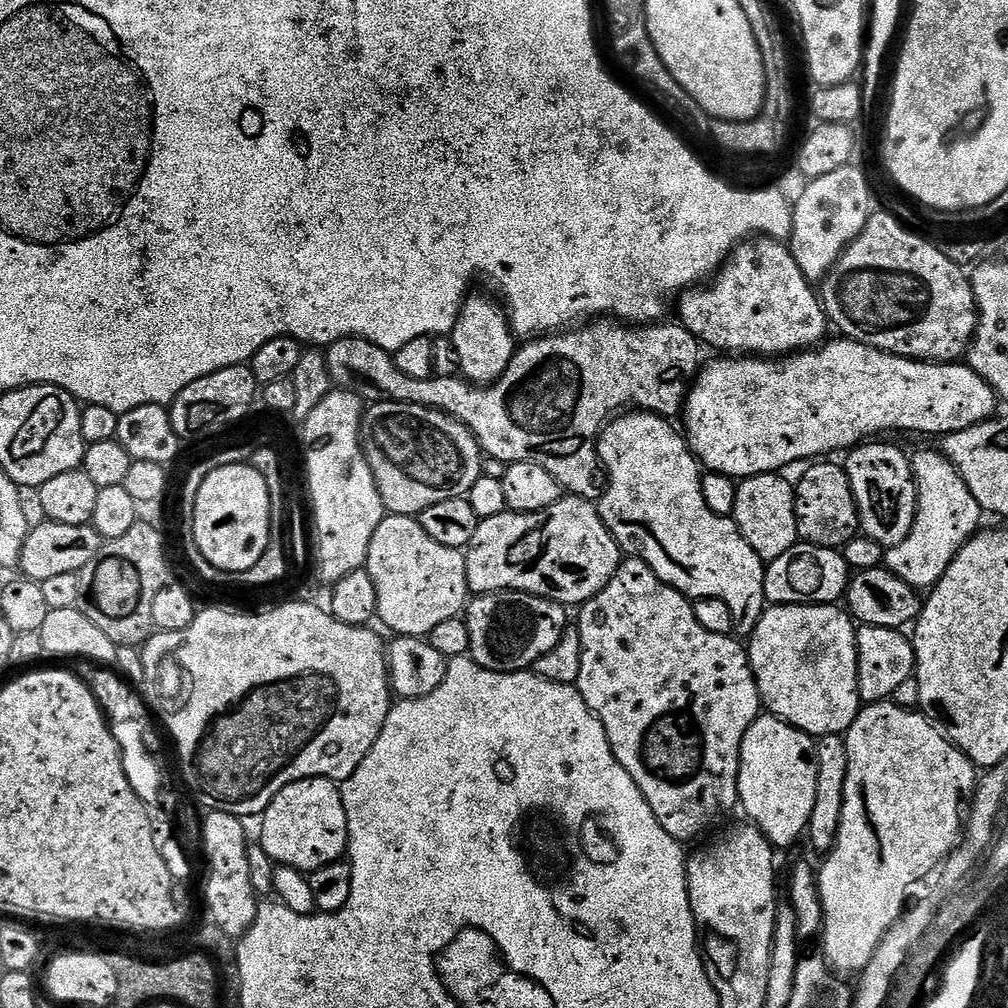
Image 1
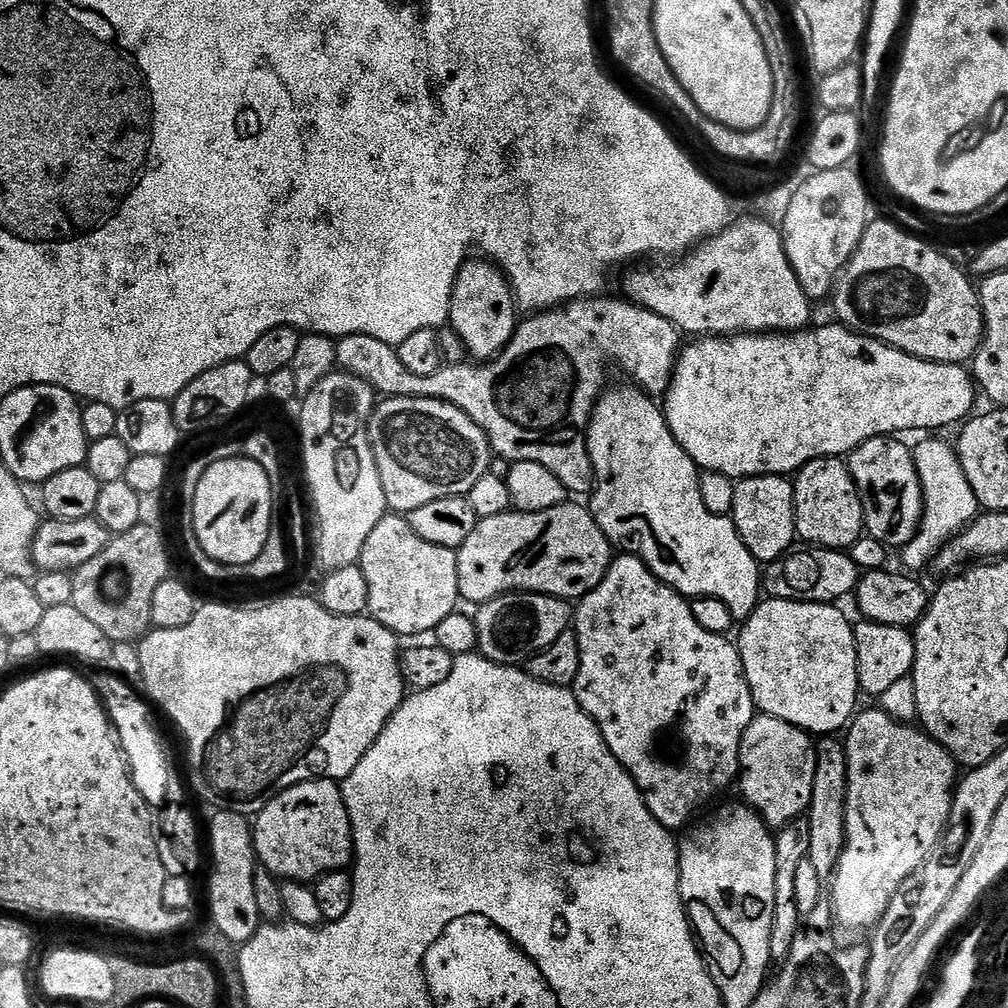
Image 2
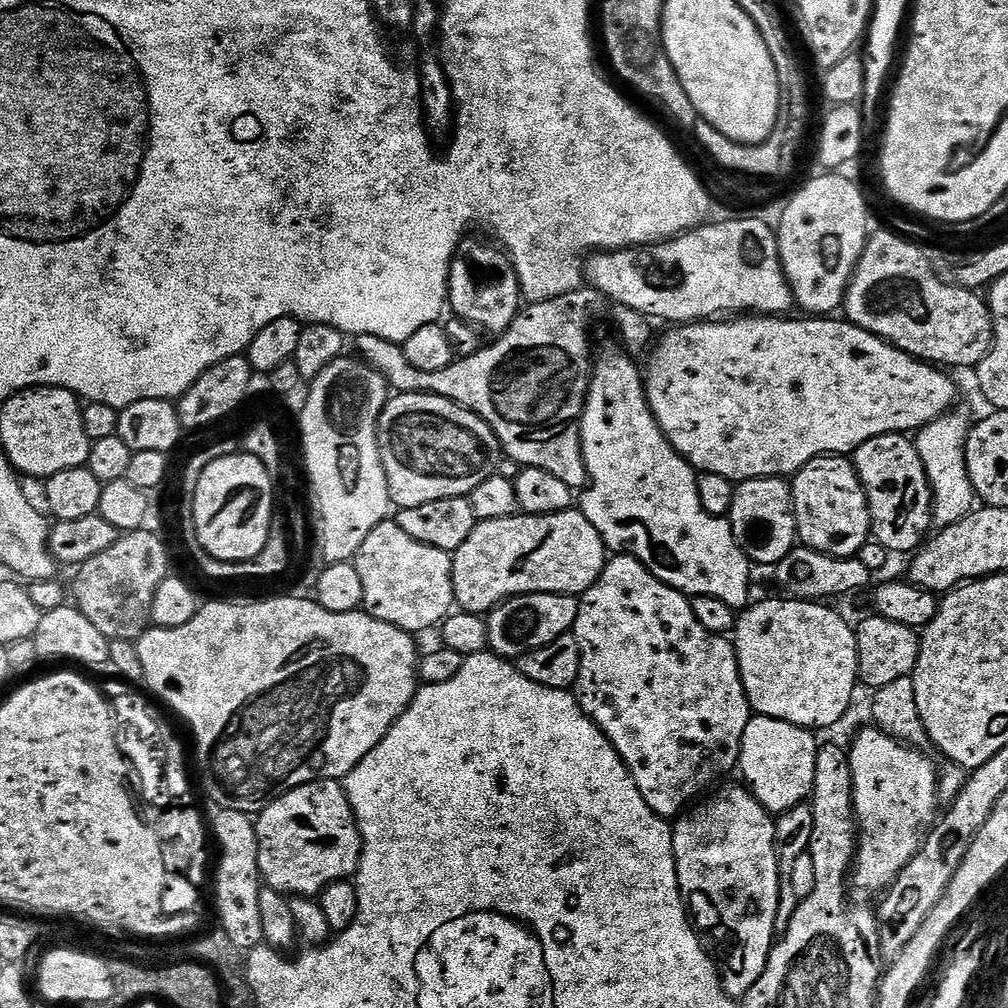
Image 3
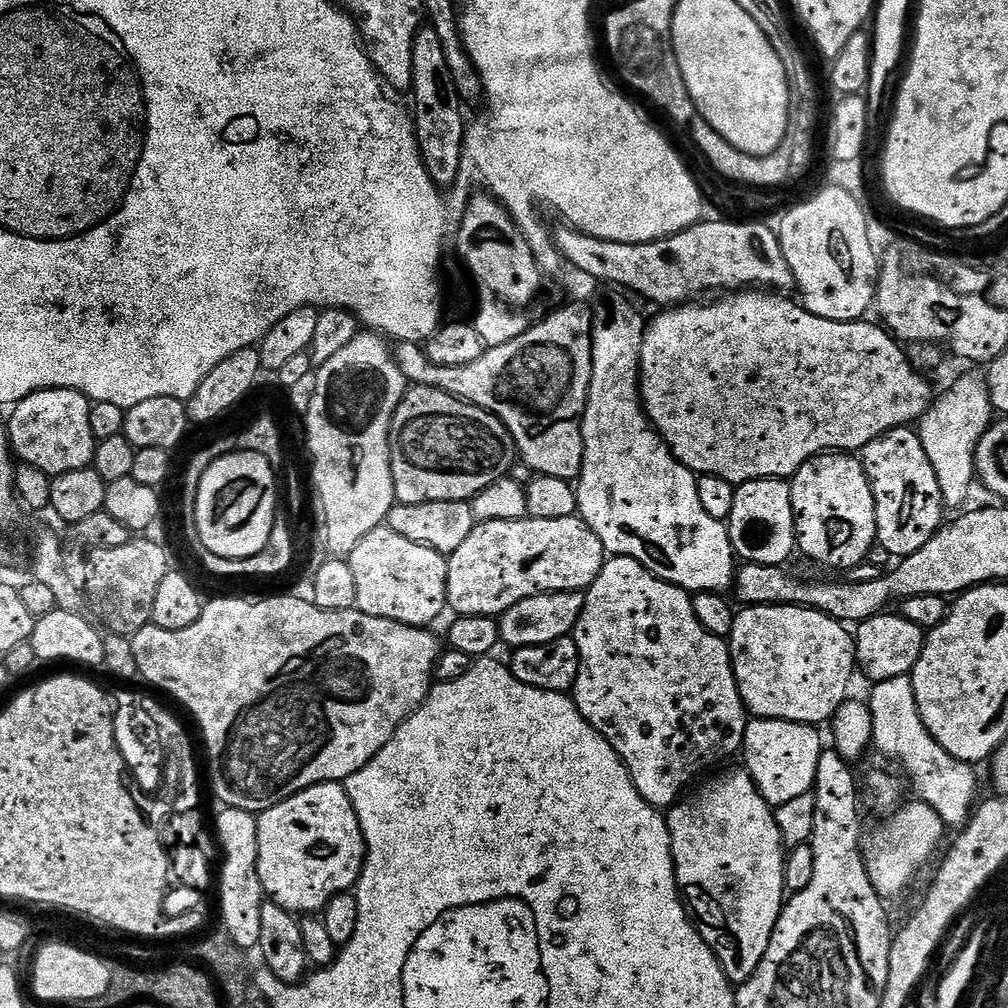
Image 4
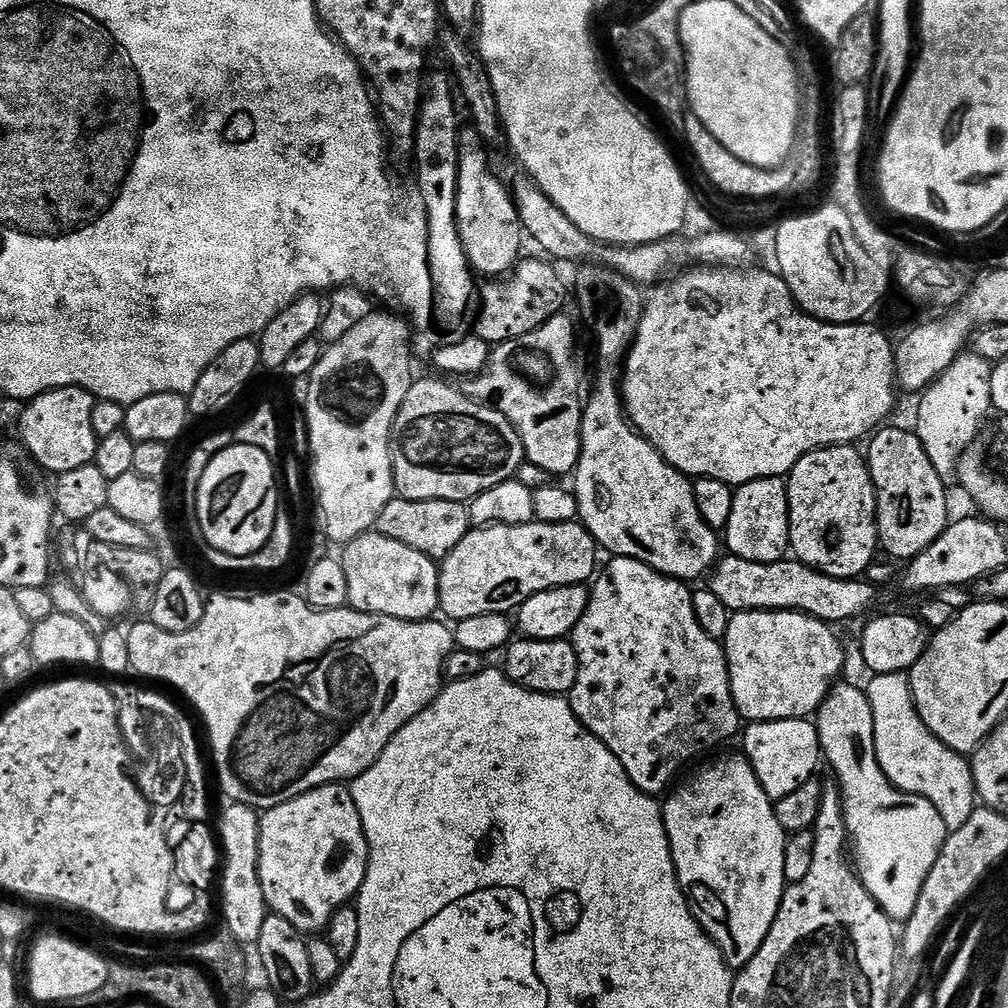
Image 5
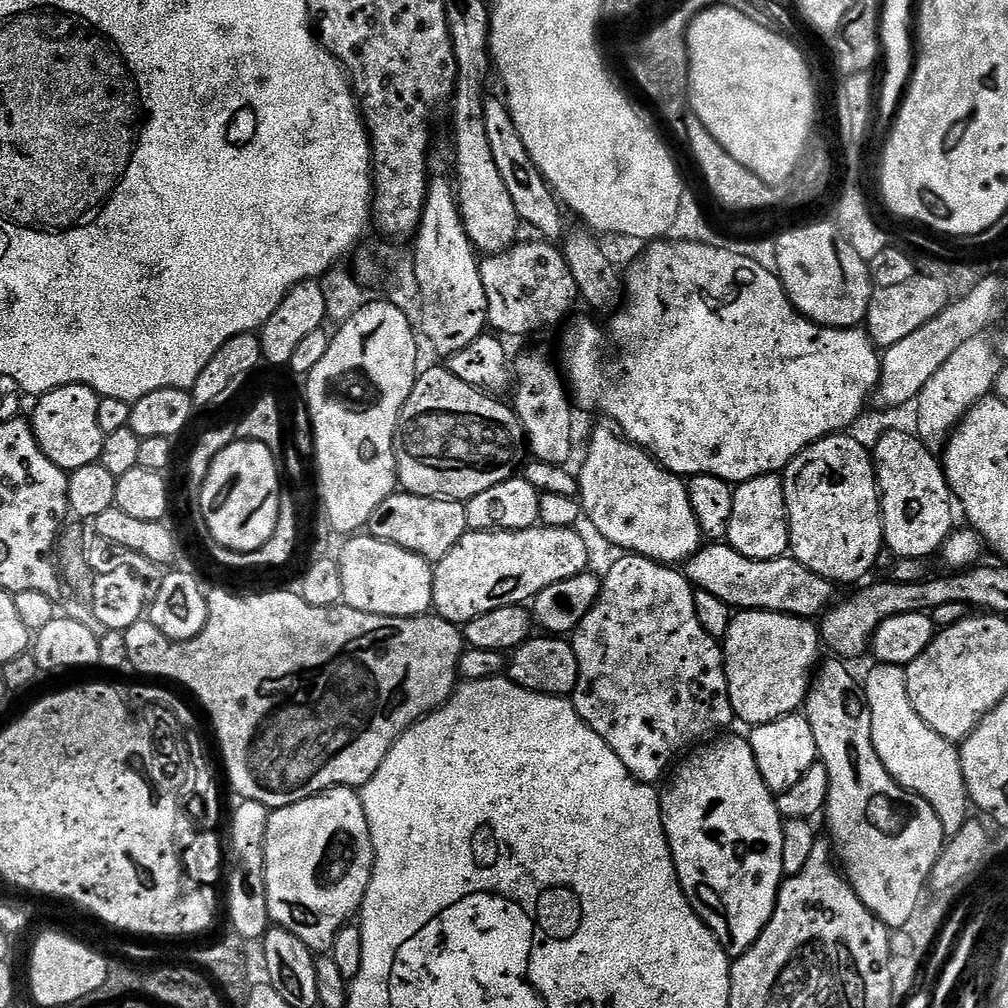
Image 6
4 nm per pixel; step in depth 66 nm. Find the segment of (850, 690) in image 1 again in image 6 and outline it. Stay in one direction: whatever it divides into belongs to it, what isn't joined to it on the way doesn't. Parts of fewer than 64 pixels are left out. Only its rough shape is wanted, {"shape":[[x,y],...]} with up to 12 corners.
{"shape":[[740,610],[722,647],[737,721],[803,709],[819,627]]}

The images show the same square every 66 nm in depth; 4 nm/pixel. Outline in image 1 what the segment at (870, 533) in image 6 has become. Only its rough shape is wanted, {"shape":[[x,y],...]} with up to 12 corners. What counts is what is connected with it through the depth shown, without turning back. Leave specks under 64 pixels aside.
{"shape":[[816,462],[796,489],[801,541],[843,549],[861,531],[847,471]]}

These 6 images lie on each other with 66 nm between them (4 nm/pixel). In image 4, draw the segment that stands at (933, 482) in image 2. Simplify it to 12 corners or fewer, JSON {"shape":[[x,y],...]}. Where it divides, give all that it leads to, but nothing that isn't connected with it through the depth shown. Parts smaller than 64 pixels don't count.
{"shape":[[983,379],[956,380],[918,421],[949,509],[968,496],[994,423]]}

